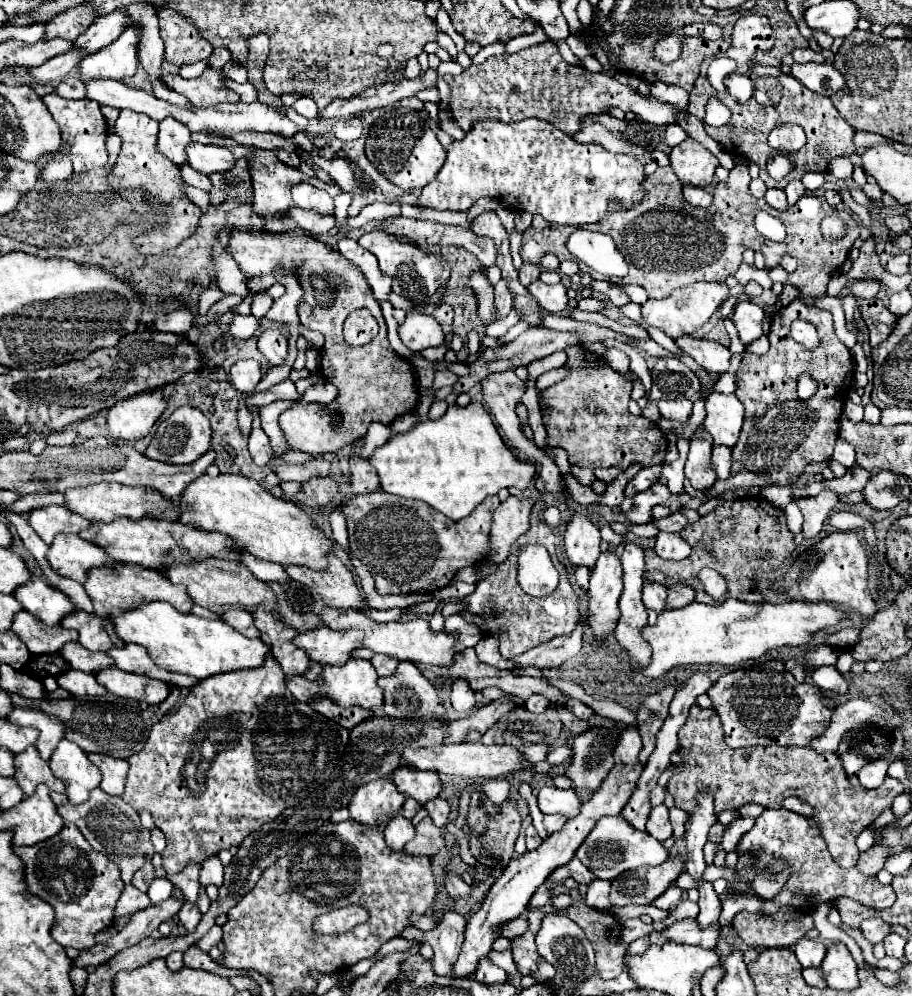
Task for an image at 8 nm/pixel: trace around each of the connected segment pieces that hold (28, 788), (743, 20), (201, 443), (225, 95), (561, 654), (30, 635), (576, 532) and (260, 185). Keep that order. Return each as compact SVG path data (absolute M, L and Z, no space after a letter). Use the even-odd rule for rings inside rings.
M28 746L24 752L16 754L14 764L16 764L14 778L18 780L18 784L26 796L36 792L38 784L46 784L54 792L64 792L64 788L66 788L64 782L52 774L50 766L40 758L40 754L36 752L34 746Z
M752 12L738 18L732 36L734 36L732 46L726 52L720 52L716 56L734 58L738 66L742 66L740 62L746 62L746 66L750 66L754 54L758 51L770 50L774 45L774 32L768 24L768 18Z
M182 406L172 416L168 416L158 424L156 434L146 450L146 456L166 464L192 464L200 456L204 456L204 452L210 450L210 434L212 434L212 428L208 418L192 406Z
M206 68L202 76L194 80L184 80L178 74L162 74L164 86L172 88L174 92L186 96L194 106L206 108L206 106L216 106L220 102L236 102L240 97L236 92L228 90L222 80L224 74L218 68Z
M578 624L578 628L568 634L568 636L558 636L546 644L536 646L534 650L524 652L522 656L516 658L518 664L526 666L534 666L538 670L544 668L558 668L562 666L568 658L576 656L582 648L582 634L584 634L584 624Z
M26 610L16 614L14 624L12 624L12 632L16 632L16 636L20 636L20 640L24 640L30 654L54 654L66 642L78 640L76 632L66 630L60 624L50 628L50 626L42 624L36 616L28 614Z
M574 514L568 522L564 532L564 548L566 558L570 560L572 568L586 566L588 570L594 568L600 556L600 530L588 518Z
M260 150L260 152L254 152L250 158L248 158L248 172L250 172L250 178L252 178L252 208L258 216L266 218L266 220L276 220L274 214L276 212L282 212L282 210L288 210L292 208L292 196L290 196L290 190L294 184L302 182L302 180L310 180L312 185L319 185L320 189L325 190L331 197L335 197L342 192L342 189L336 183L328 184L318 178L308 178L306 174L302 174L300 170L294 170L294 168L288 168L286 164L282 164L276 156L276 152L270 152L270 150Z

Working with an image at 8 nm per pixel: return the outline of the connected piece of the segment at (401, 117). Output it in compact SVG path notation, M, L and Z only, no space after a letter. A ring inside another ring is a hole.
M390 108L382 112L368 132L364 150L372 166L384 172L386 180L400 186L406 192L432 182L446 160L446 150L438 142L430 126L430 120L422 116L422 110L410 108Z

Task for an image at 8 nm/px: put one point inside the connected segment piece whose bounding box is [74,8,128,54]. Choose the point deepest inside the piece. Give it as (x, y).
(105, 30)

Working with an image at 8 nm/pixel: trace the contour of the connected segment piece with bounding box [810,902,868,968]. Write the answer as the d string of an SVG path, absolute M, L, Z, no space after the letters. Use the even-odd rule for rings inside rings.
M828 902L820 903L816 905L816 910L812 910L810 913L815 928L819 931L820 938L826 939L832 942L842 942L846 944L850 950L855 962L859 968L866 968L868 964L863 958L862 950L845 931L841 928L832 925L827 918L830 907Z

